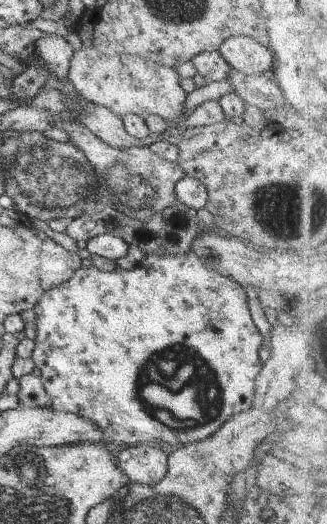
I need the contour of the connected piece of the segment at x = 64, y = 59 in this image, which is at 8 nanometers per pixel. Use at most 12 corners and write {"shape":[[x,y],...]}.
{"shape":[[46,34],[34,44],[50,73],[65,82],[73,53],[65,37]]}

